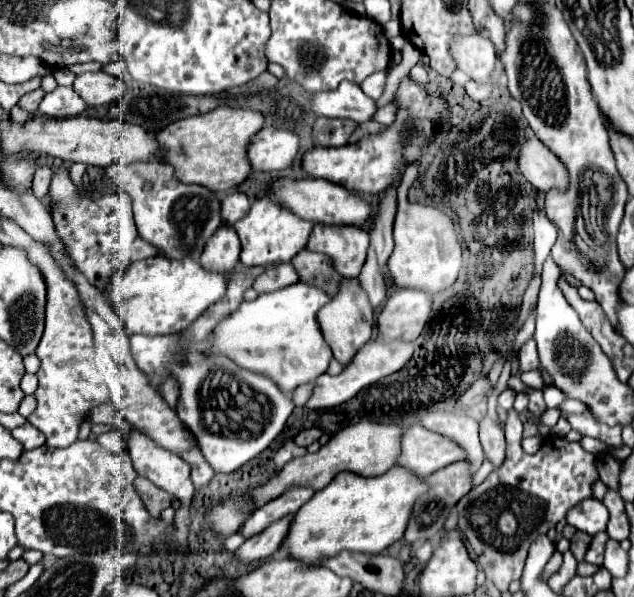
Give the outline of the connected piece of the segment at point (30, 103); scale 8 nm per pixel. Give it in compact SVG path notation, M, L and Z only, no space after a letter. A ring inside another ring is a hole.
M37 88L37 90L29 92L29 94L25 94L25 96L19 100L19 104L21 104L27 112L35 114L35 112L37 112L37 108L39 108L39 102L43 100L43 96L45 96L45 92L43 92L41 88Z

